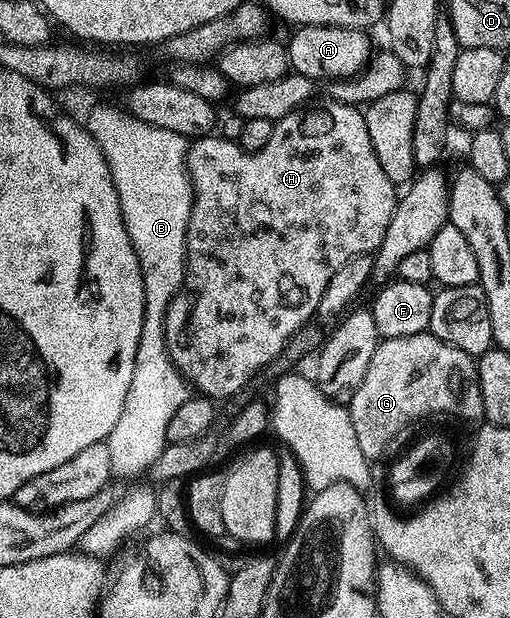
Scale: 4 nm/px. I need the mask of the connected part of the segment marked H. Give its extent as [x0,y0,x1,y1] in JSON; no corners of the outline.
[165,99,399,399]

